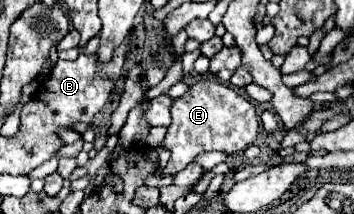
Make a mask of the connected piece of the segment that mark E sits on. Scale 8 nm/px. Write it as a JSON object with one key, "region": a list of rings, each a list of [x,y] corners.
{"region":[[[197,81],[189,87],[189,91],[175,99],[171,105],[171,125],[167,127],[167,135],[161,143],[171,157],[161,175],[175,175],[187,167],[197,155],[207,151],[223,151],[237,153],[253,145],[259,131],[259,117],[255,113],[255,105],[241,97],[231,87],[217,81]]]}

